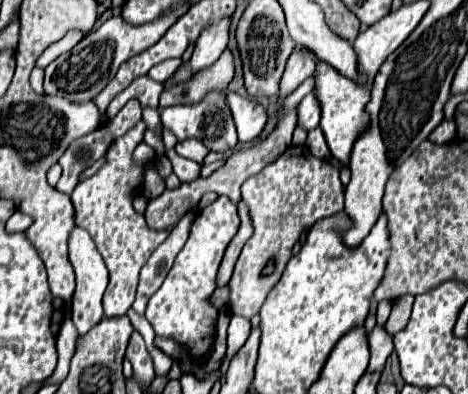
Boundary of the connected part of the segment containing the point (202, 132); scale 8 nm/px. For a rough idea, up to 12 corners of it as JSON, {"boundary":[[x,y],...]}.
{"boundary":[[224,91],[198,105],[162,109],[178,141],[198,139],[210,151],[238,145]]}

